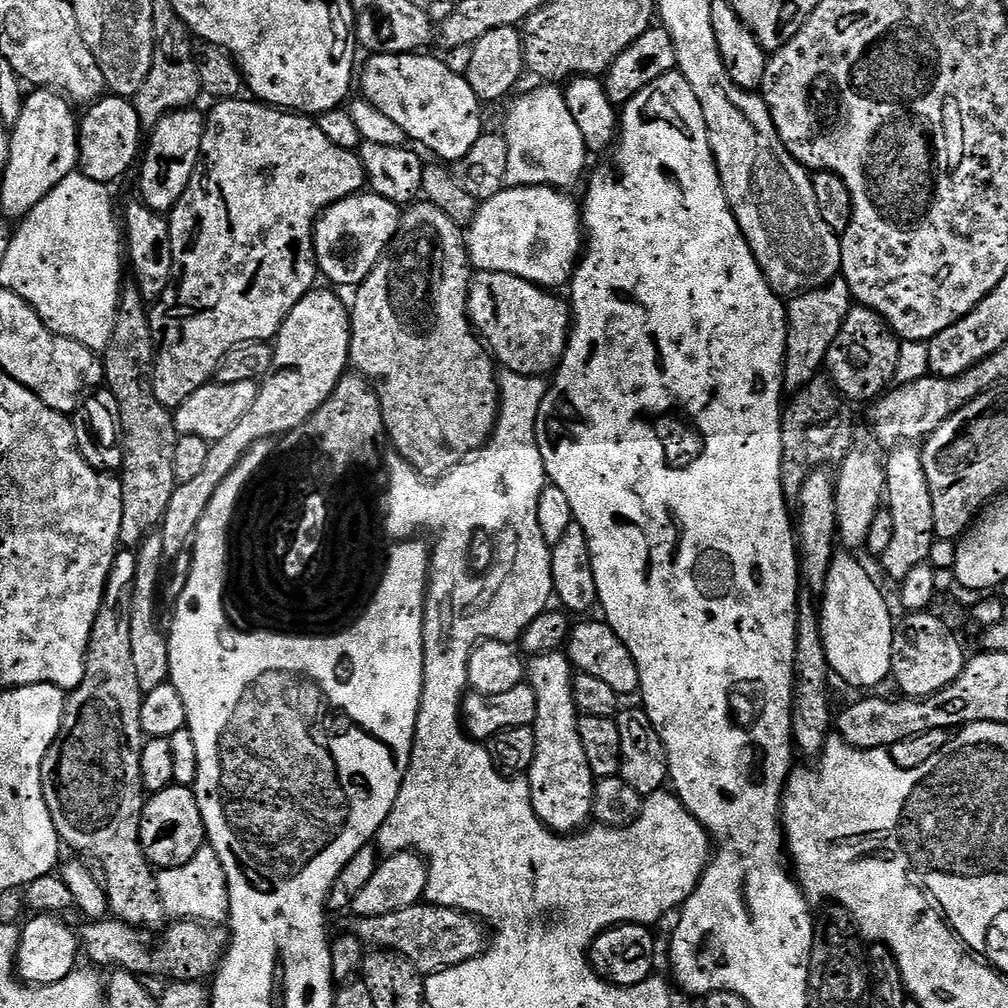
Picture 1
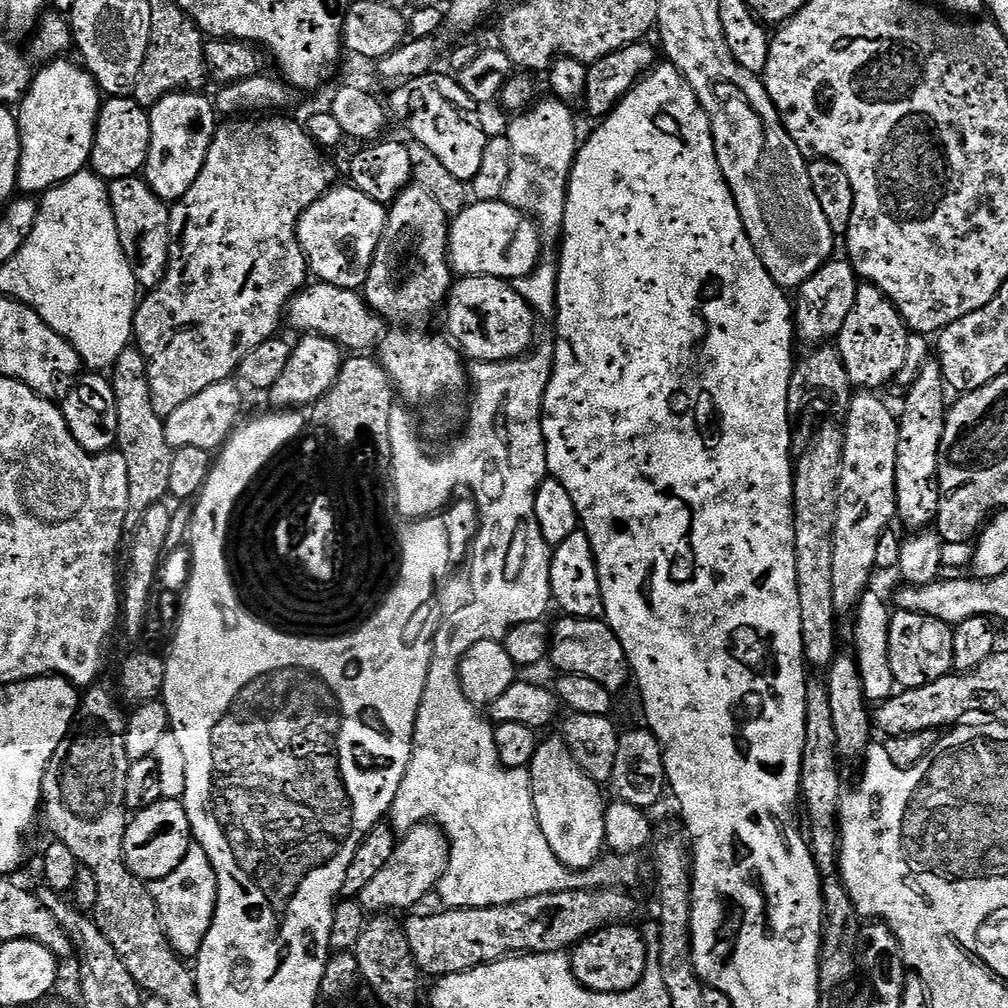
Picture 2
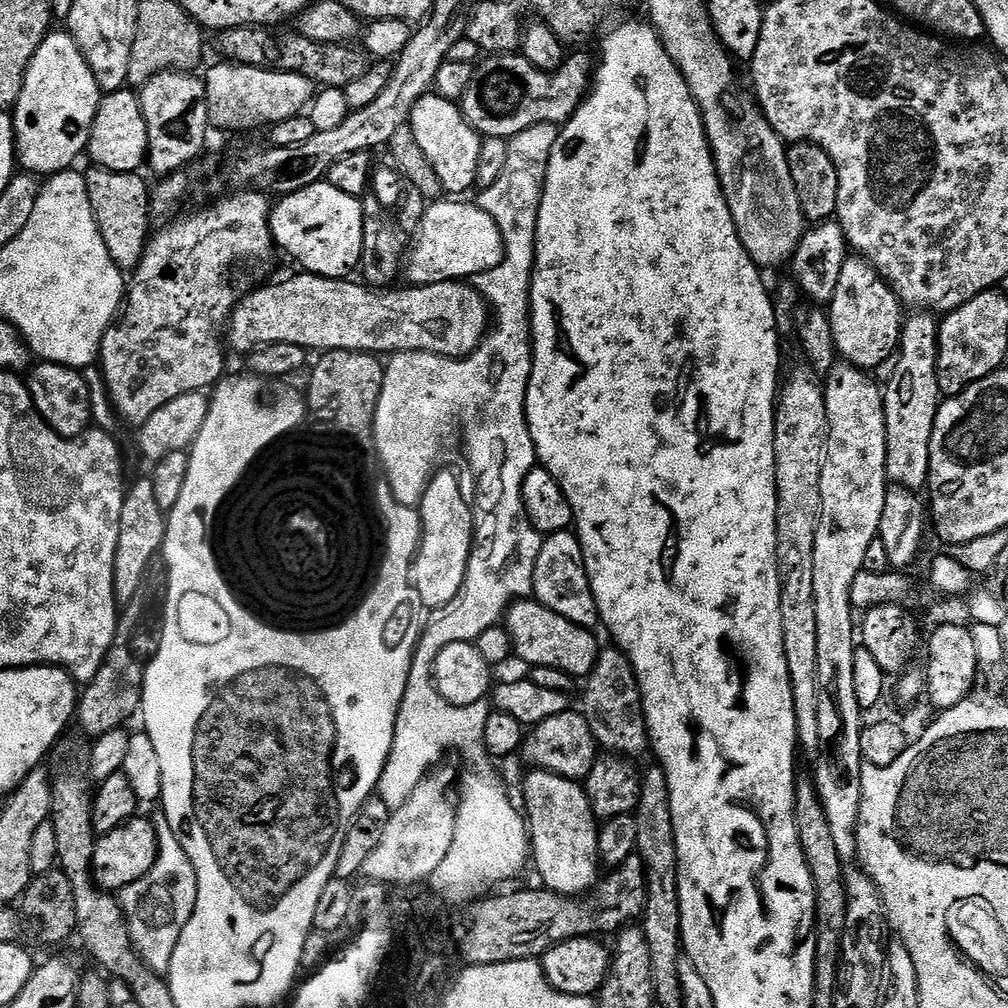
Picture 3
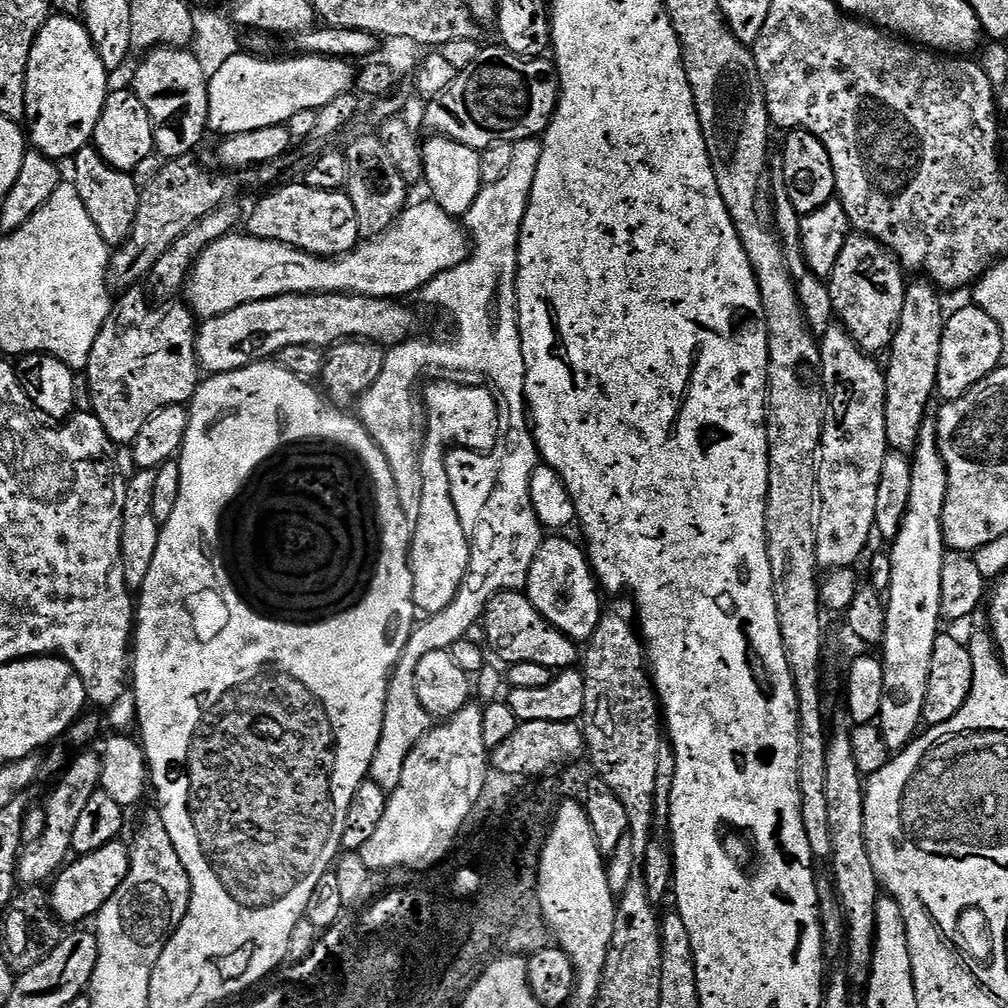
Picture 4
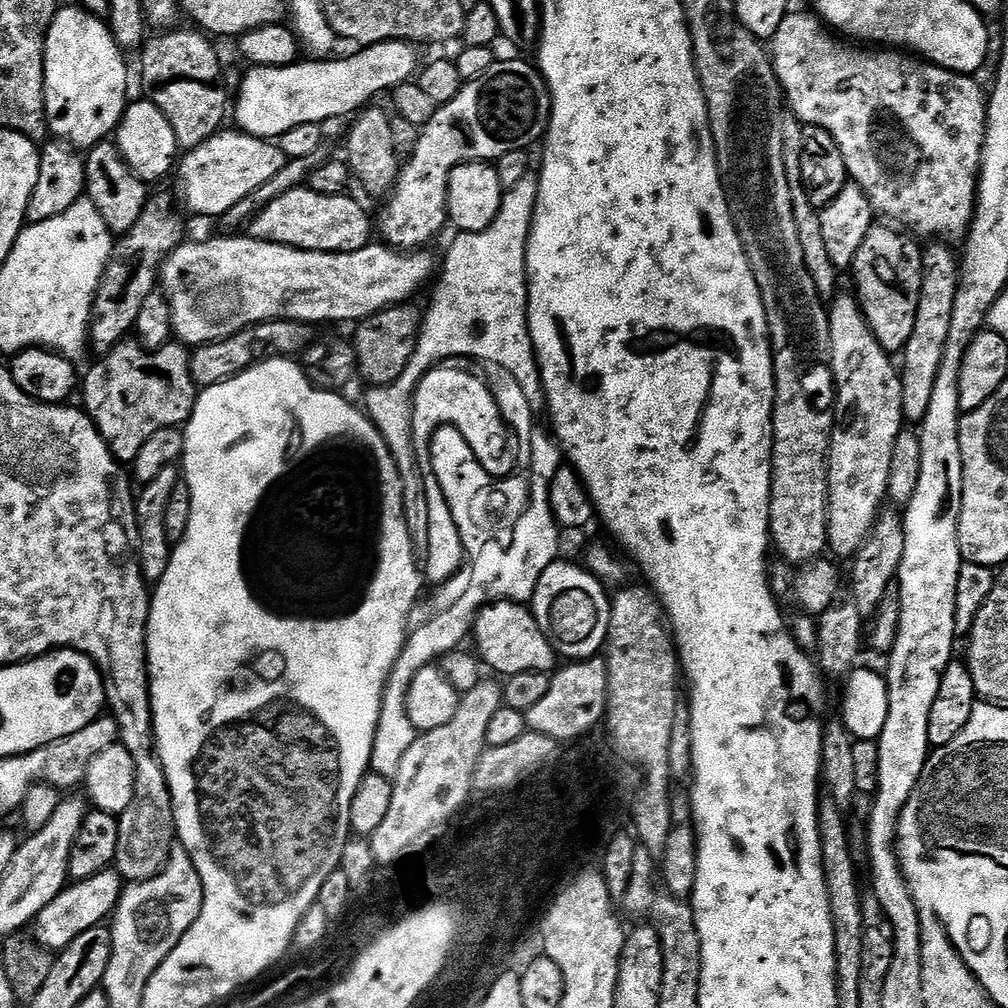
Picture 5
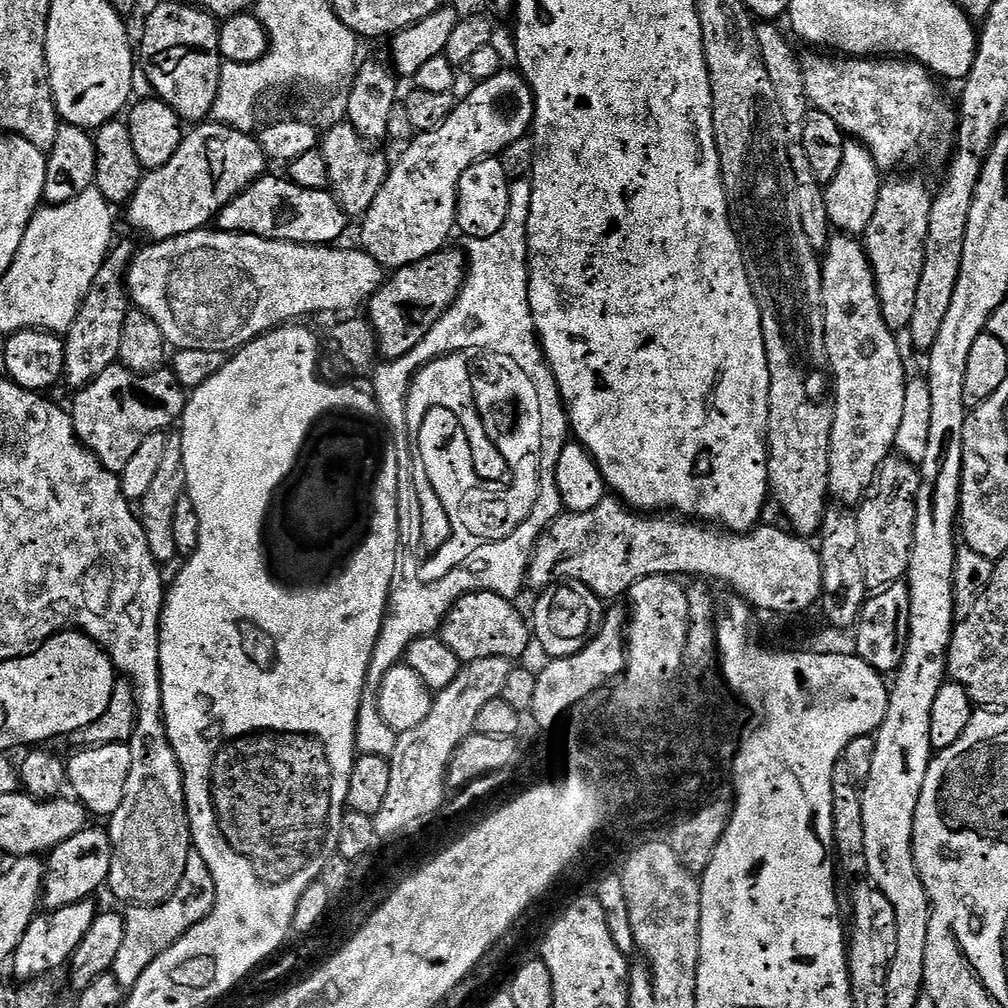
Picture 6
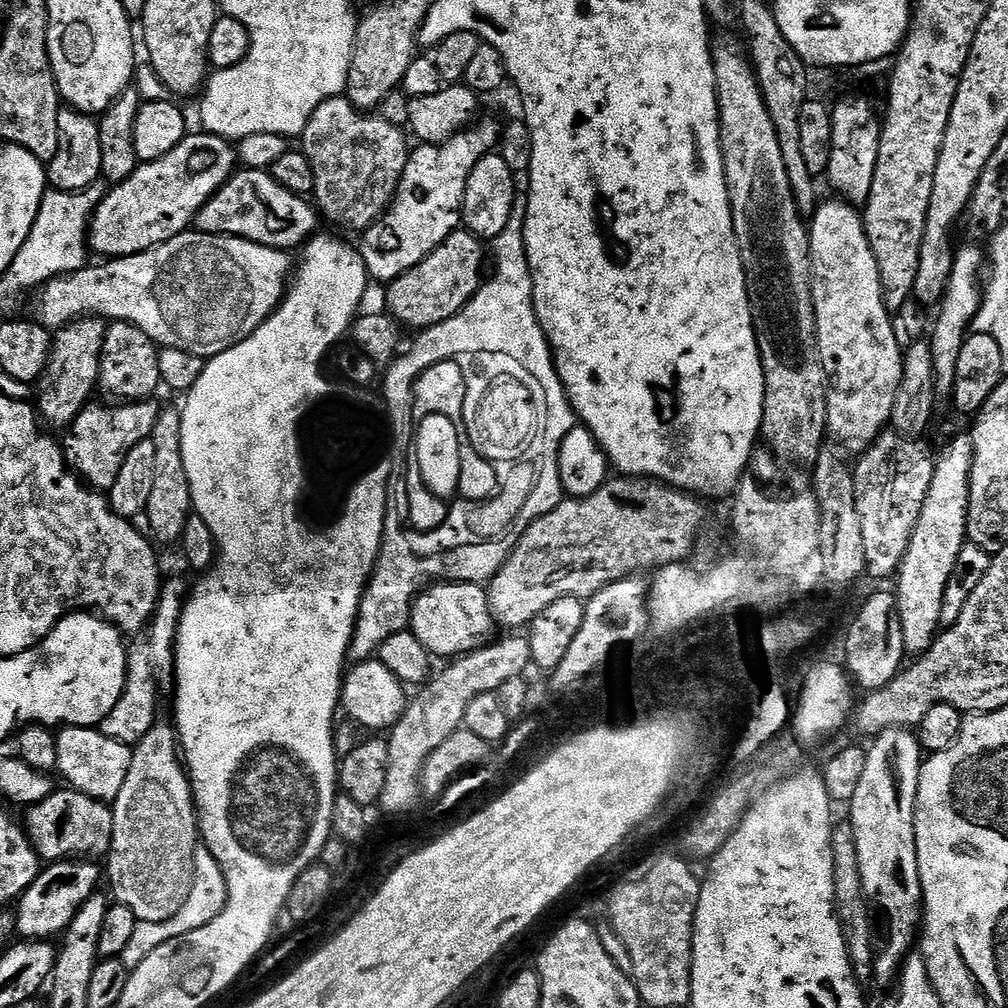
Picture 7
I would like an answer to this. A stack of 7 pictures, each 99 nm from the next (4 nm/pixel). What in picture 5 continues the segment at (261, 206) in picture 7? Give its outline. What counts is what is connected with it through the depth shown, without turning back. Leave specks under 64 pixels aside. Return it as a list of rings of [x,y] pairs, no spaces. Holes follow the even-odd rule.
[[[311,186],[291,189],[274,198],[251,221],[251,235],[257,240],[272,240],[276,244],[289,244],[292,248],[305,248],[311,252],[362,250],[373,239],[372,220],[367,210],[350,197],[348,194],[318,194]]]

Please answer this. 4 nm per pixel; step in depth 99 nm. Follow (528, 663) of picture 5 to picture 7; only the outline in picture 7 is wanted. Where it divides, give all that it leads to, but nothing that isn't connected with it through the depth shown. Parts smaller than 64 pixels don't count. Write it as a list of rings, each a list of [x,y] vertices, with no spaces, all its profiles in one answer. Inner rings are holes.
[[[436,582],[425,587],[413,600],[410,631],[433,657],[457,658],[480,651],[493,639],[488,629],[491,620],[488,594],[479,583]]]

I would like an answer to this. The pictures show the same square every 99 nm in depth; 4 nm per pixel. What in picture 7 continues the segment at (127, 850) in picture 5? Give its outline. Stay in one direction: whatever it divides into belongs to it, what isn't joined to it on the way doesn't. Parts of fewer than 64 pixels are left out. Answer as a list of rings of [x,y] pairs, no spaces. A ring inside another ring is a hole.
[[[136,746],[132,748],[132,761],[130,762],[130,770],[126,774],[126,782],[122,782],[122,790],[118,790],[118,796],[115,803],[111,805],[112,810],[112,845],[106,853],[106,861],[108,860],[108,872],[106,868],[106,880],[112,883],[112,892],[115,903],[122,904],[131,909],[136,916],[137,921],[145,920],[146,922],[166,922],[170,918],[174,918],[182,906],[186,906],[186,900],[190,898],[190,890],[194,886],[194,850],[198,847],[198,813],[192,795],[192,786],[190,777],[186,771],[185,765],[182,763],[182,756],[179,751],[171,755],[162,752],[149,750],[145,754],[143,747]]]

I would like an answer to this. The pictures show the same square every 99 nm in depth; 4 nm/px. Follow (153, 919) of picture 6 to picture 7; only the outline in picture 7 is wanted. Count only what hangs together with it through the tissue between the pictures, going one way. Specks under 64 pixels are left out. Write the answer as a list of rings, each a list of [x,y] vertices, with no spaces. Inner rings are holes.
[[[198,846],[194,850],[194,886],[190,890],[190,898],[186,900],[186,906],[166,922],[146,922],[141,920],[134,926],[134,932],[125,946],[122,961],[126,969],[138,967],[147,956],[154,954],[158,946],[162,946],[171,940],[177,940],[180,936],[190,934],[218,918],[222,910],[228,905],[228,883],[222,866],[214,858],[212,851],[206,847]]]

